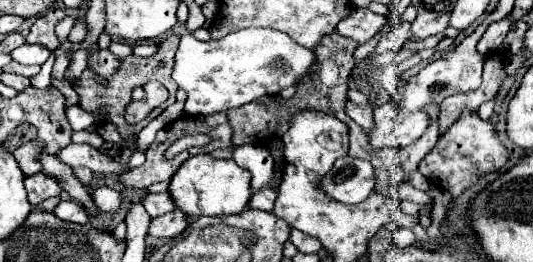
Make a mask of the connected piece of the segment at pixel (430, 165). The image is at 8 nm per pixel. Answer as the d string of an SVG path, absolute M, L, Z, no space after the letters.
M465 111L453 127L439 139L439 143L425 155L425 159L419 163L419 171L427 179L437 179L437 181L449 181L449 193L453 197L461 195L465 187L469 187L477 177L497 171L505 165L507 161L507 149L503 143L497 139L495 127L489 121L481 121L477 113Z

